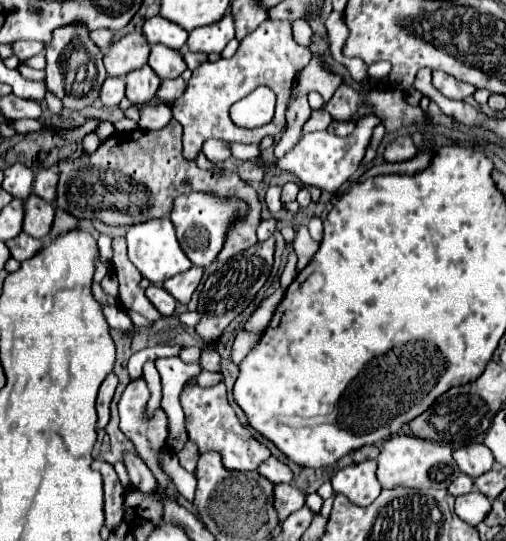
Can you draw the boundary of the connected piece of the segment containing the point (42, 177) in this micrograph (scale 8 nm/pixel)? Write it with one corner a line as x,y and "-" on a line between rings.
42,168
36,172
32,192
40,196
46,202
52,202
56,198
56,182
58,182
58,170
56,168

